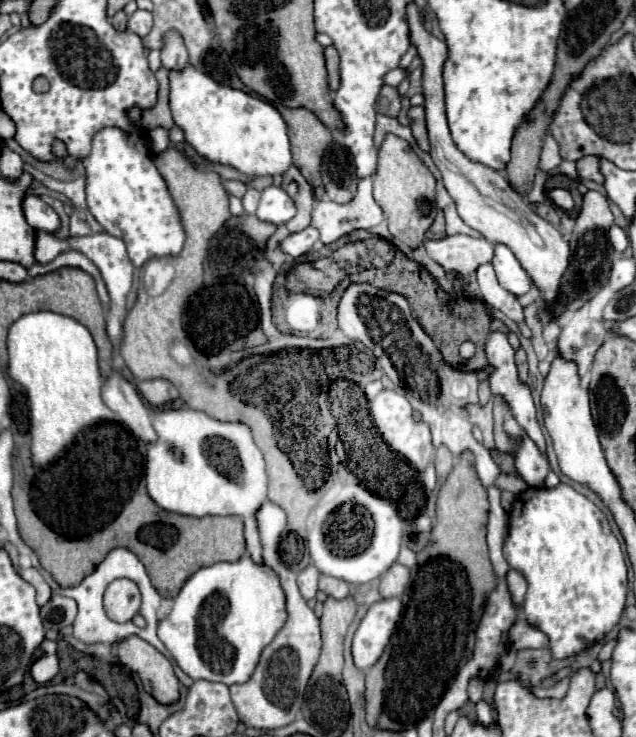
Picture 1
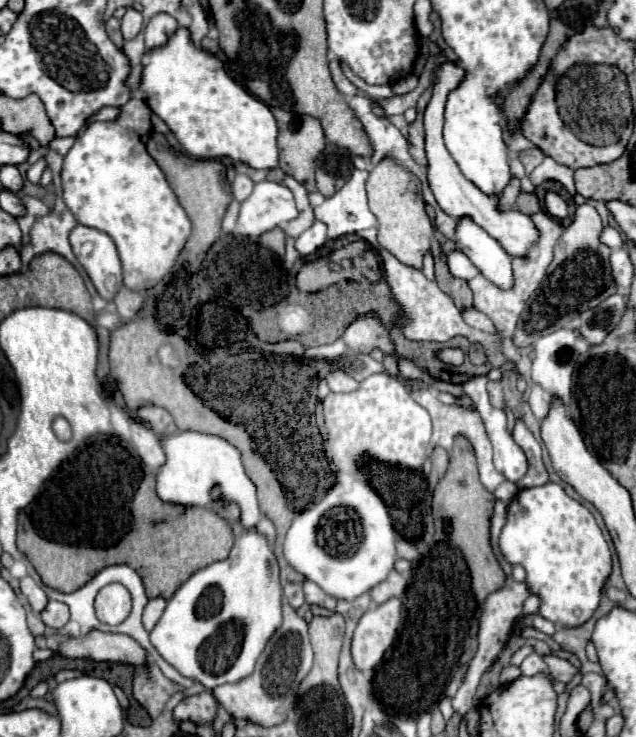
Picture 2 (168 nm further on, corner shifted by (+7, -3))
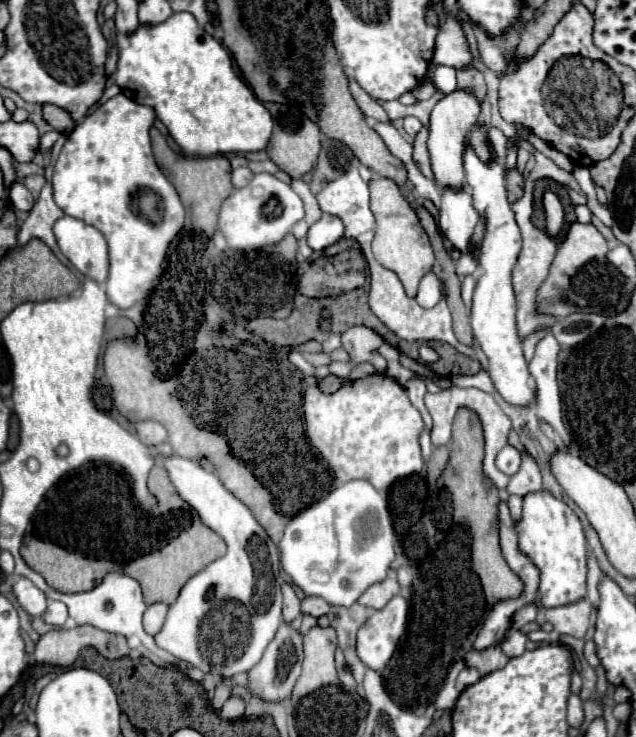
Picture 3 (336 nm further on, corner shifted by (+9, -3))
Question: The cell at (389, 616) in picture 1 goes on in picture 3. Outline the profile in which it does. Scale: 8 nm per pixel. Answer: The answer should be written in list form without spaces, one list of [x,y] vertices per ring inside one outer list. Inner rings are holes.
[[[396,595],[388,601],[386,607],[378,609],[360,627],[356,639],[356,653],[366,667],[374,671],[384,669],[392,653],[396,651],[400,637],[404,635],[406,615],[408,615],[408,605],[402,595]]]

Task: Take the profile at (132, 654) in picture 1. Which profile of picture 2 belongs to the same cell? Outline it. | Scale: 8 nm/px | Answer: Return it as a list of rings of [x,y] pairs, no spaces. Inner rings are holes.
[[[90,631],[84,637],[70,637],[58,645],[58,655],[66,659],[90,657],[94,661],[114,661],[144,665],[146,651],[128,635]]]

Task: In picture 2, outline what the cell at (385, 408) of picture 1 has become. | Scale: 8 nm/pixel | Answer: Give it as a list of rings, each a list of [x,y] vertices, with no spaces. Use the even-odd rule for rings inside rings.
[[[384,373],[360,381],[356,391],[330,393],[322,401],[322,407],[330,469],[337,470],[339,481],[318,503],[296,515],[284,539],[284,557],[298,573],[320,585],[334,599],[354,601],[386,579],[390,571],[404,573],[410,567],[410,573],[402,575],[407,588],[415,565],[428,555],[432,546],[430,542],[434,540],[435,532],[432,518],[426,516],[424,536],[421,541],[412,542],[411,546],[392,527],[389,509],[370,487],[362,465],[366,459],[376,459],[380,463],[420,470],[432,435],[430,415],[410,397],[400,379]],[[320,511],[324,511],[324,515],[320,515]]]

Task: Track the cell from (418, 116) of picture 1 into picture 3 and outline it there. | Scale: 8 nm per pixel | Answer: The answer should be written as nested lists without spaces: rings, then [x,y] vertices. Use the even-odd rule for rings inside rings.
[[[422,127],[414,139],[414,161],[418,165],[418,169],[432,179],[432,171],[430,171],[430,157],[428,157],[428,149],[426,149],[426,137],[428,137],[428,129]]]

